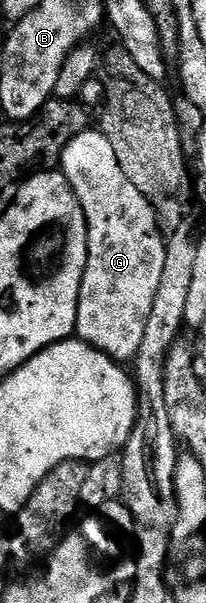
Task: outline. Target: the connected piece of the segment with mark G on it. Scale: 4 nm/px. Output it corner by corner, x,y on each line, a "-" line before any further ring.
87,131
76,135
76,139
72,139
72,143
68,143
62,153
60,172
74,188
82,210
86,212
86,224
90,226
90,254
84,279
80,283
76,315
77,340
88,342
119,363
129,362
140,351
140,342
144,340
144,326
148,324
148,315
152,315
152,301
156,299
160,279
164,276
168,241
162,235
158,213
154,204
140,191
140,187
136,187
136,183
132,183
132,179
124,175
116,159
116,151
112,151
112,143
108,143
105,133
101,131

